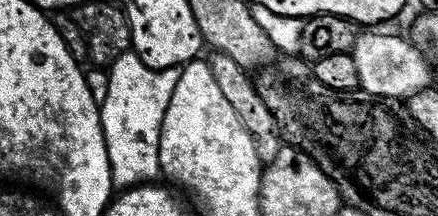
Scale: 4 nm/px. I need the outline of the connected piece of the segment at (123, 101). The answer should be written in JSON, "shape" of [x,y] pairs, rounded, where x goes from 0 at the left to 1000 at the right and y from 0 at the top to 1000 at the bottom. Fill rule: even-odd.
{"shape":[[[292,231],[249,301],[253,356],[244,431],[231,444],[226,542],[235,569],[231,667],[244,681],[242,773],[253,782],[253,856],[267,880],[295,880],[363,815],[363,625],[411,319],[342,315],[315,241]]]}

